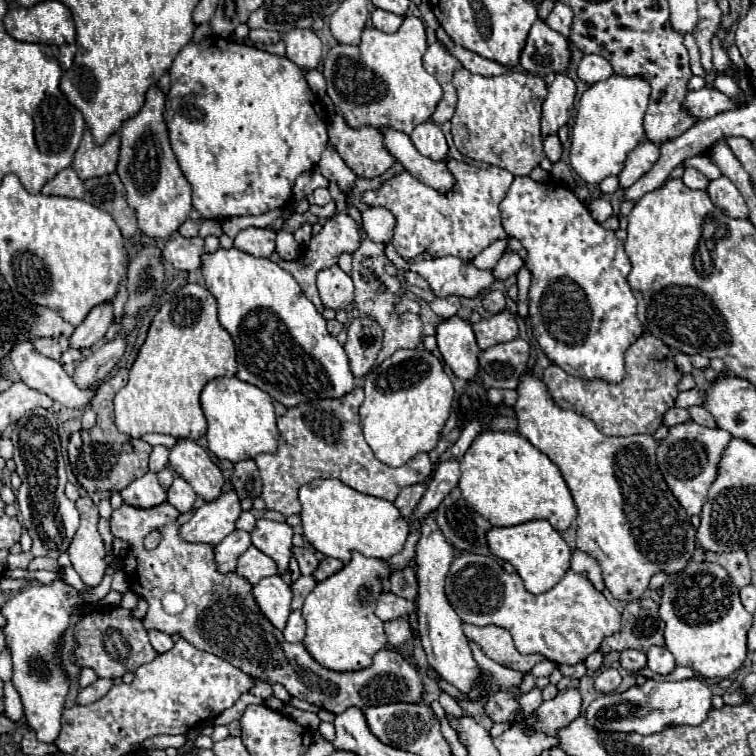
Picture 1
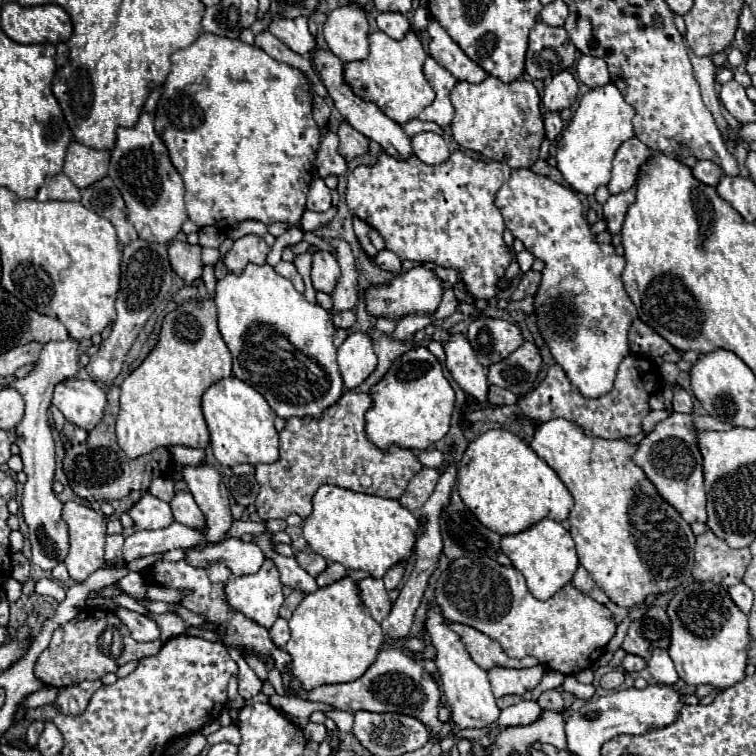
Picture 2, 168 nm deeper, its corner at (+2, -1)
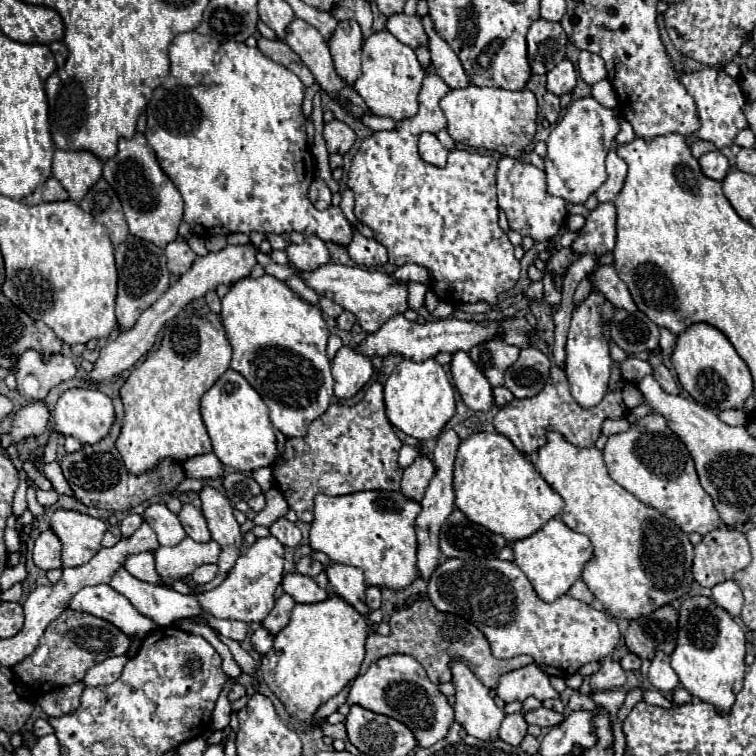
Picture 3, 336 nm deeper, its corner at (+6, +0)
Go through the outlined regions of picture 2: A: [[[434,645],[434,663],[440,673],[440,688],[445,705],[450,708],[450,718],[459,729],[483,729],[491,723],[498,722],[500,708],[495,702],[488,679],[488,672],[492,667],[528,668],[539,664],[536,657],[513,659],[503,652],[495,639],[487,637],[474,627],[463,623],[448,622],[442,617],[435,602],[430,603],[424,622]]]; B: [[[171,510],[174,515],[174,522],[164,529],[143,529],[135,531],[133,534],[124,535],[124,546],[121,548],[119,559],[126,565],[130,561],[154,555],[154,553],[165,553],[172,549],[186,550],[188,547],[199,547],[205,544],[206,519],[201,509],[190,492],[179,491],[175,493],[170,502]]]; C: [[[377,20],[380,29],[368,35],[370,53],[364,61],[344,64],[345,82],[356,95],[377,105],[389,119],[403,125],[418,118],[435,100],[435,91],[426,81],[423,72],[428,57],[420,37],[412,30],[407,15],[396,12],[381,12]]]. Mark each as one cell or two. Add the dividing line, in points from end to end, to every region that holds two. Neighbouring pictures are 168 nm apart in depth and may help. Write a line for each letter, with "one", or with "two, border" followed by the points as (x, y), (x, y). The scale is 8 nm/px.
A: two, border (445, 620), (444, 622), (463, 643), (466, 652), (487, 672)
B: two, border (174, 522), (190, 527), (205, 530)
C: two, border (380, 30), (396, 39), (402, 38), (411, 30)

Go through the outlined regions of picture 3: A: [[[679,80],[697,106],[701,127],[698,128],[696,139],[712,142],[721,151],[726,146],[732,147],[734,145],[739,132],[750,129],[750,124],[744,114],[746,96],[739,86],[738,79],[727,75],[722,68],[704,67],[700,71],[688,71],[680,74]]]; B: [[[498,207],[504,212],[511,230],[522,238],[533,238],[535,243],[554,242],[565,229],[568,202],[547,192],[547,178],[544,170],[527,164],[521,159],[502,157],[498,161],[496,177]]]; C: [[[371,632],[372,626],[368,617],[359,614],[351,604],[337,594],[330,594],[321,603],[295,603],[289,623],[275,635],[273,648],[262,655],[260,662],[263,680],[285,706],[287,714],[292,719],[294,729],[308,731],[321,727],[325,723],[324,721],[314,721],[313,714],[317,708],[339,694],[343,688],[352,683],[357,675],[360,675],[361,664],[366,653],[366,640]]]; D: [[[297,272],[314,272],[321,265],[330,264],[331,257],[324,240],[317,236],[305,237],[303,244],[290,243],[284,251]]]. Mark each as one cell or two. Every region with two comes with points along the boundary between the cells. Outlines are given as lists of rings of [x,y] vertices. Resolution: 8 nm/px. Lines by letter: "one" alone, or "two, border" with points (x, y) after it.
A: one
B: one
C: one
D: one

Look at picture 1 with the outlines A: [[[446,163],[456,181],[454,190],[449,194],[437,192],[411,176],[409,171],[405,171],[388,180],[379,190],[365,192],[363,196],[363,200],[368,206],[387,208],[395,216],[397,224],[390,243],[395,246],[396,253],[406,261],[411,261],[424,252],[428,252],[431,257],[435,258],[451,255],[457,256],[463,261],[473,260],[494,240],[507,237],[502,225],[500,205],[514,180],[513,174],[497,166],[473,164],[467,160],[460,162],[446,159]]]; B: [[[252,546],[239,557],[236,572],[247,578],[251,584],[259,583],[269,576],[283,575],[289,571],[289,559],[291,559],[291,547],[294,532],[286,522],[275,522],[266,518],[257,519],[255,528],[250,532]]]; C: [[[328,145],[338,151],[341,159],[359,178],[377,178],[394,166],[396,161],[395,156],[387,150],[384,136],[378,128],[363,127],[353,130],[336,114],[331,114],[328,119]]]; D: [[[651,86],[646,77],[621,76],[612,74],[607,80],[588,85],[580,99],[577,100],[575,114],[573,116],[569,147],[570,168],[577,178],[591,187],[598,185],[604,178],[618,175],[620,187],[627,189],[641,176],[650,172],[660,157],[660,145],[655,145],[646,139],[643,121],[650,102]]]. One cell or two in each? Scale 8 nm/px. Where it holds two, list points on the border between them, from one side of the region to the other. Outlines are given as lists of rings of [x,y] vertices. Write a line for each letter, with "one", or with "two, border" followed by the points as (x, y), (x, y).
A: one
B: two, border (252, 546), (254, 545), (266, 553), (274, 561), (280, 574)
C: one
D: two, border (645, 139), (629, 153), (618, 175)

